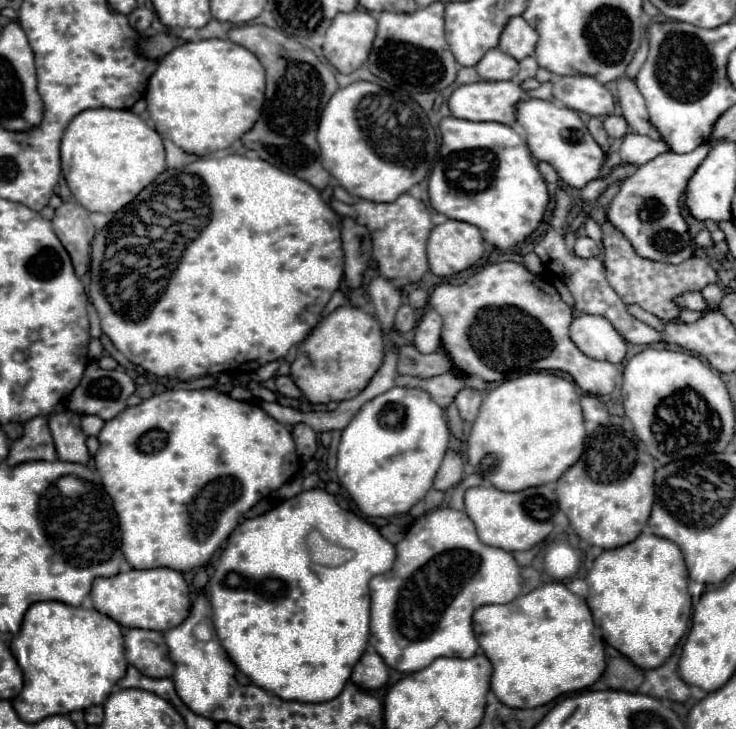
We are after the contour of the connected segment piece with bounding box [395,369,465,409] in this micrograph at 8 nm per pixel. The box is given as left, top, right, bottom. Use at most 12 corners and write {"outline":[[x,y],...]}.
{"outline":[[455,369],[419,379],[399,375],[401,387],[425,389],[443,409],[465,387]]}

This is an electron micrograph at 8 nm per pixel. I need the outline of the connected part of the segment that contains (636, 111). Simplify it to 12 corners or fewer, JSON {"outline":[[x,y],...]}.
{"outline":[[619,79],[619,105],[633,133],[661,139],[635,81]]}

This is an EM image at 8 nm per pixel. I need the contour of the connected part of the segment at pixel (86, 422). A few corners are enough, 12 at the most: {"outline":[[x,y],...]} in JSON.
{"outline":[[85,415],[81,429],[85,435],[97,435],[101,431],[101,417]]}

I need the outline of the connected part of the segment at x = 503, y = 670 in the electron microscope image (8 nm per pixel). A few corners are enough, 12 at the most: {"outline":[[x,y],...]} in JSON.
{"outline":[[545,583],[473,613],[491,689],[533,709],[605,670],[587,598]]}

